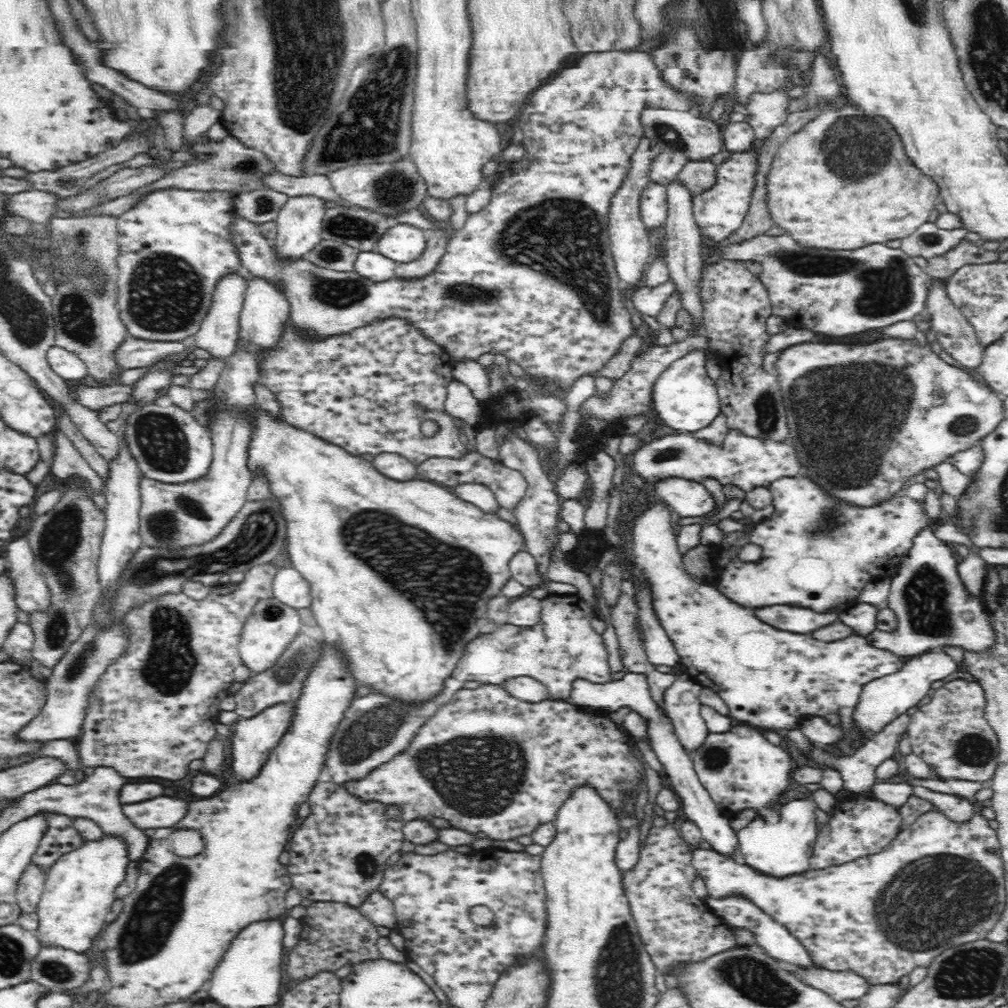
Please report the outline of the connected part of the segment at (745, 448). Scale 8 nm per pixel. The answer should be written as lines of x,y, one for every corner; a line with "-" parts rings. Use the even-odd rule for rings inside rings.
729,430
721,445
712,445
696,439
689,433
667,434
653,439
634,451
632,466
636,474
640,474
646,482
655,484
665,478
685,478
700,483
702,478
714,478
722,484
735,484
748,492
754,486
769,487
771,482
782,477
798,477
802,474
802,466
796,457
796,448
790,440
778,443
746,437
737,430

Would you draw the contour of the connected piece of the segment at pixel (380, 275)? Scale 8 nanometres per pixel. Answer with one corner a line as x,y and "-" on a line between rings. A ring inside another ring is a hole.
359,251
353,271
373,282
385,282
395,277
397,263
377,252

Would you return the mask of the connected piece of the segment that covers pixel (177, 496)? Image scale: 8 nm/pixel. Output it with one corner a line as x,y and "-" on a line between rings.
254,277
248,281
243,300
236,348
224,360
216,384
204,396
208,405
204,426
212,441
212,462
206,474
176,484
146,476
138,480
138,530
146,546
176,550
212,541
246,502
248,486
253,478
248,466
248,449
255,429
255,416
258,415
256,385
263,385
263,362
284,337
284,331
291,324
291,312
284,287
270,278

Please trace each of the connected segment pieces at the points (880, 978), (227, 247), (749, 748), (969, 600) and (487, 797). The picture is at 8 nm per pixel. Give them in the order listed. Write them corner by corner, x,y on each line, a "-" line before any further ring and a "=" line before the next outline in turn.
978,807
976,812
972,814
972,818
968,818
964,822
949,819
944,813
934,809
920,814
908,826
903,826
896,838
888,846
883,847
880,852
856,858
856,860
845,862
842,865
829,866
829,868
823,870
810,870
806,873
808,876
800,874
800,876
792,876
792,878
770,878
764,874
758,874
756,870
750,869
746,864
736,863
732,857
724,857
724,855
716,853
712,849
696,847
692,847
690,852
690,855
692,855
690,863
692,863
698,877
706,884
709,896
722,898
726,894
743,894
746,898
755,902
766,914
769,914
773,920
783,924
791,931
806,947
812,960
819,964
820,968
833,971
852,971
867,978
871,985
897,984
902,976
909,975
914,968
928,966
932,962
932,958
940,952
944,952
946,948
984,939
988,936
988,932
995,927
996,920
1000,918
1002,910
1006,908
1005,869
999,853
999,846
996,831
988,825
988,820
980,814
=
158,189
117,218
121,253
117,259
120,268
118,306
120,318
132,338
158,342
189,340
198,332
206,317
222,277
242,272
240,252
231,235
231,226
235,220
232,198
233,195
226,191
=
734,723
726,734
710,733
704,746
700,750
696,750
696,756
692,756
691,760
700,782
724,817
730,820
734,814
743,810
756,810
758,812
757,817
768,824
776,824
780,820
780,810
778,811
778,804
775,803
779,796
781,796
780,802
782,802
782,796
788,788
792,760
783,748
770,744
758,730
750,728
746,724
=
930,525
926,526
926,528
922,528
922,530
914,536
913,546
909,550
906,560
902,560
902,566
900,566
898,574
896,574
896,576
891,576
890,574
888,575
889,577
892,577
892,582
890,582
890,592
888,592
888,598
886,598
884,606
887,606
888,609
892,610
892,614
896,615
896,628
894,628
894,630
876,630
871,632
866,636
866,640
868,640
872,646
889,650
890,652
893,652
899,657
903,657
905,659
924,654
925,652
932,651
934,649
940,649
942,648
941,646
958,646
958,648
962,648
962,650
968,651
969,653
989,653
993,649
996,640
996,633
991,623
990,613
987,611
982,596
976,596
968,592
967,586
964,584
959,570
957,569
959,561
960,558
956,554
953,546
941,541
934,534
934,531
=
482,684
476,689
461,688
460,690
456,690
454,696
448,702
440,704
436,708
436,712
430,718
427,718
415,734
415,737
411,739
409,747
405,752
398,754
398,756
392,758
392,761
386,762
386,764
376,768
376,770
372,770
372,773
368,774
364,780
350,781
343,785
352,794
355,794
356,797
368,801
378,801
386,806
398,808
401,812
400,818
403,821
418,818
418,816
438,816
438,818
442,816
454,828
466,830
470,834
482,832
486,838
492,838
492,840
512,840
530,834
542,822
552,823
552,820
556,818
560,802
568,799
568,790
572,790
578,784
589,784
592,788
595,788
598,794
600,794
600,797
610,803
612,811
618,814
621,808
624,790
631,790
636,797
636,780
643,776
644,765
632,752
631,746
628,744
627,734
624,730
622,731
622,729
617,727
616,723
610,719
608,713
600,714
600,710
596,713
584,713
570,701
559,701
552,698
540,700
540,702
524,702
508,694
508,691
502,685

